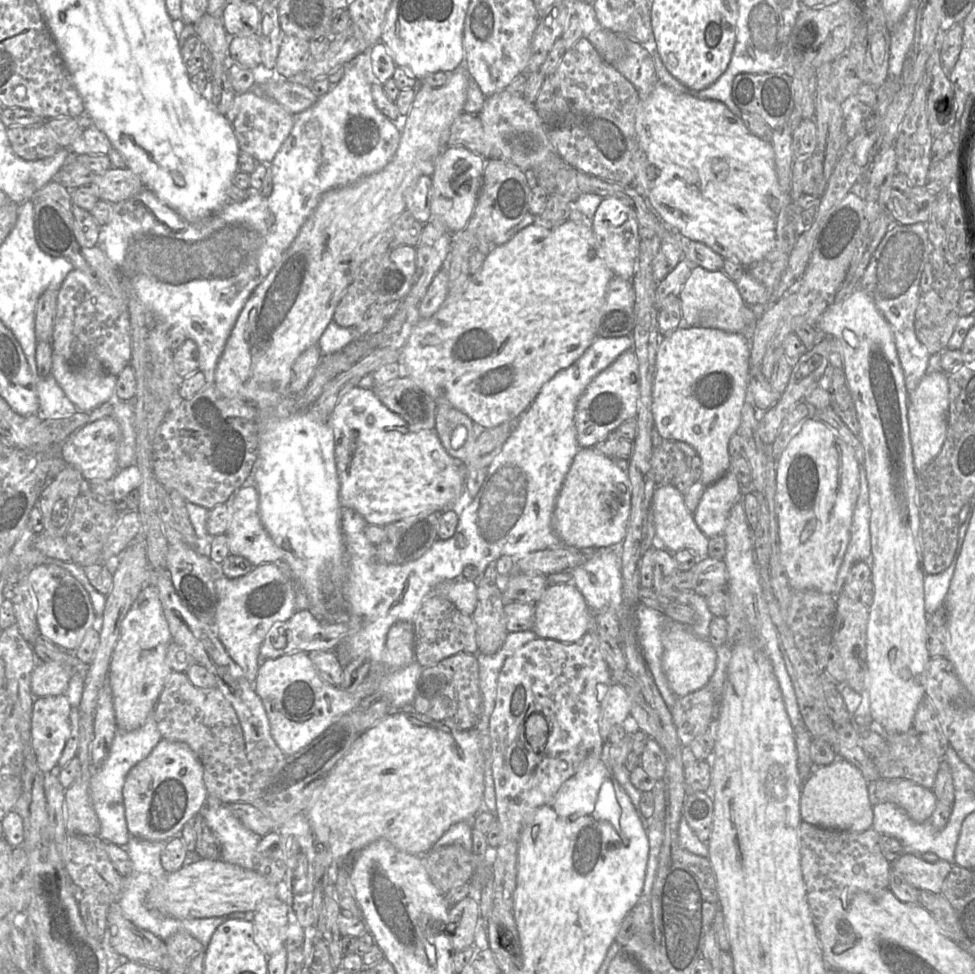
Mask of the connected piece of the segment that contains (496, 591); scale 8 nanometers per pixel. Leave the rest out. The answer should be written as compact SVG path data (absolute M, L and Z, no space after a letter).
M483 577L477 584L477 606L473 613L479 653L491 655L504 644L508 630L503 594L499 587L488 584Z

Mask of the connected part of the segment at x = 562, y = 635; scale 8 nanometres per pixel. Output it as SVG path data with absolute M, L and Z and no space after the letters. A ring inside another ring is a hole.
M573 583L549 585L534 607L535 622L532 631L538 638L573 643L592 629L592 611L582 593Z

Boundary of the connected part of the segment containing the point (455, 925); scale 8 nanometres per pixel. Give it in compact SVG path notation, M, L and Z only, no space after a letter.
M467 896L448 910L447 932L455 952L473 946L479 903Z

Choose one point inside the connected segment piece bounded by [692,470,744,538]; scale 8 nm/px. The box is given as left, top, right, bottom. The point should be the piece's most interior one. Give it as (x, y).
(711, 515)

